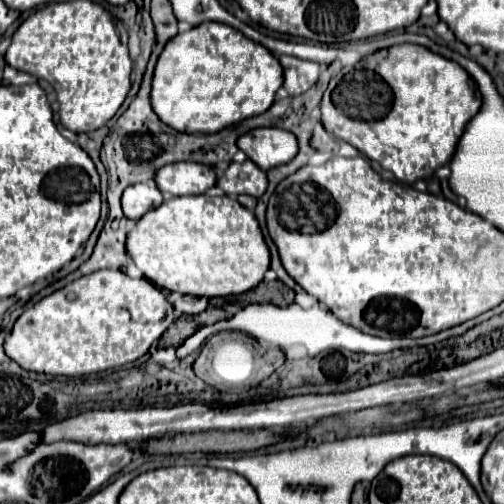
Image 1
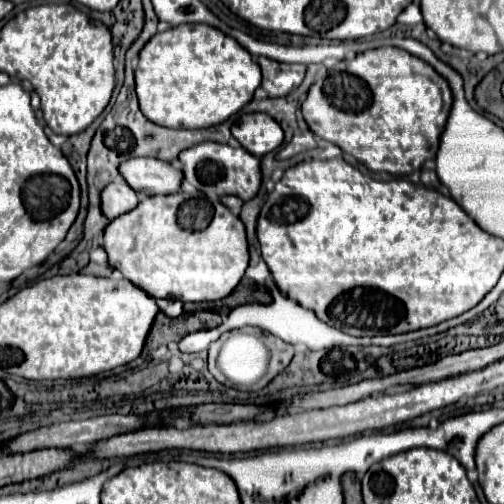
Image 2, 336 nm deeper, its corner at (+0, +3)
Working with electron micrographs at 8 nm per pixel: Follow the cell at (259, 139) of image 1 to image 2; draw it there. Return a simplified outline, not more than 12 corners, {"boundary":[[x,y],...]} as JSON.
{"boundary":[[264,112],[242,114],[232,136],[258,158],[284,140]]}

